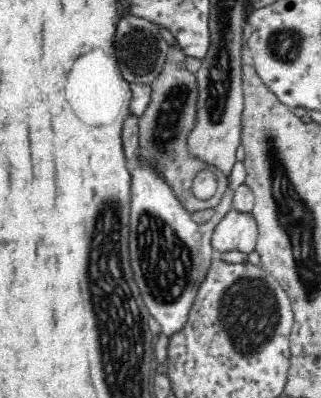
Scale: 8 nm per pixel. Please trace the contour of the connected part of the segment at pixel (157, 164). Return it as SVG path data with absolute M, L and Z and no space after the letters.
M176 41L176 46L170 46L166 53L163 71L151 83L152 94L149 105L139 118L139 144L138 155L148 161L163 177L173 189L181 205L190 214L201 211L208 207L215 208L221 201L227 177L220 170L214 170L217 176L217 191L209 199L199 199L195 197L192 190L193 179L197 173L212 168L209 164L191 157L187 144L187 135L191 127L195 125L195 115L197 113L198 84L193 74L189 73L185 67L185 57L181 46Z

